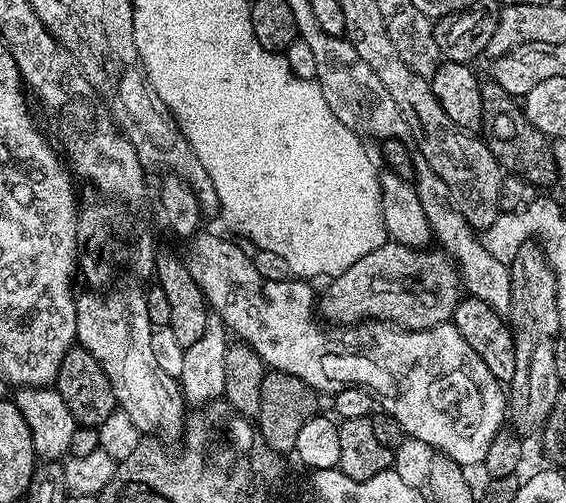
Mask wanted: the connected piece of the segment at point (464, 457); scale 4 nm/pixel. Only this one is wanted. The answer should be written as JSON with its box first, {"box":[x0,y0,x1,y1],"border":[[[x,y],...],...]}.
{"box":[186,230,506,465],"border":[[[207,230],[201,231],[199,234],[191,237],[189,244],[192,245],[188,248],[186,263],[190,274],[194,278],[194,282],[198,282],[198,286],[202,290],[205,300],[208,301],[211,311],[220,317],[220,321],[224,323],[225,328],[231,330],[235,335],[237,332],[240,335],[237,337],[243,343],[249,344],[260,355],[265,365],[271,371],[294,374],[294,378],[302,378],[302,382],[306,382],[320,394],[324,394],[324,392],[335,394],[347,388],[361,388],[362,390],[366,390],[372,395],[375,403],[383,411],[388,412],[397,420],[404,431],[405,437],[412,437],[421,442],[426,442],[426,445],[434,448],[439,455],[447,456],[448,459],[458,465],[483,465],[484,459],[486,458],[486,450],[490,450],[490,442],[494,438],[494,434],[501,432],[506,424],[506,388],[501,381],[494,378],[494,374],[490,374],[490,369],[486,366],[486,362],[482,362],[482,358],[478,358],[478,354],[474,354],[474,350],[470,350],[470,342],[466,342],[466,338],[462,338],[462,334],[456,329],[455,324],[449,322],[439,324],[433,328],[423,328],[422,330],[397,328],[394,324],[386,324],[378,320],[361,322],[355,326],[329,326],[327,323],[321,322],[318,319],[318,296],[317,293],[312,293],[312,288],[308,285],[311,283],[307,279],[289,278],[284,281],[264,280],[263,276],[258,274],[258,271],[255,269],[253,257],[245,254],[240,248],[239,243],[235,239],[232,240],[227,240],[224,236],[215,236],[214,233],[207,232]]]}

